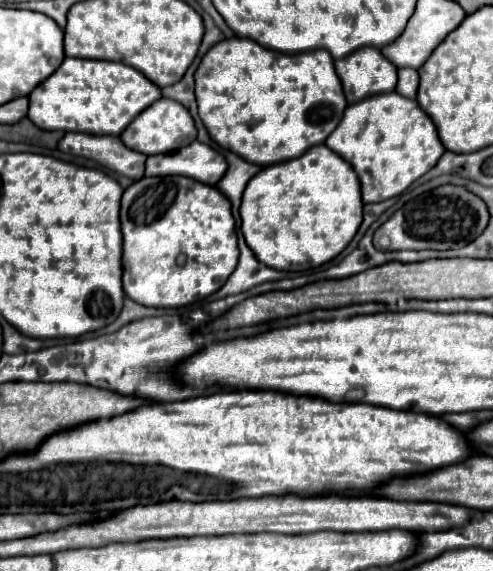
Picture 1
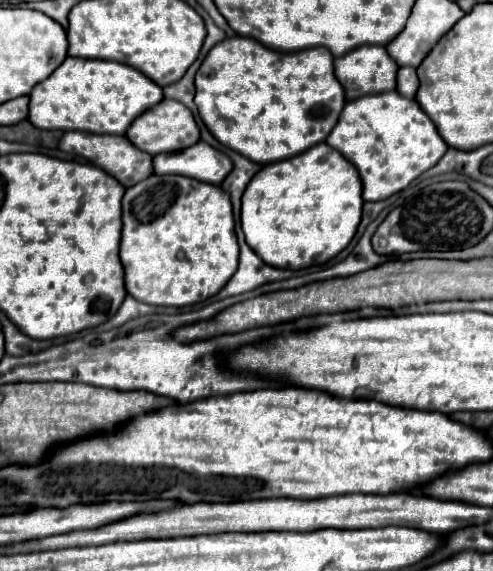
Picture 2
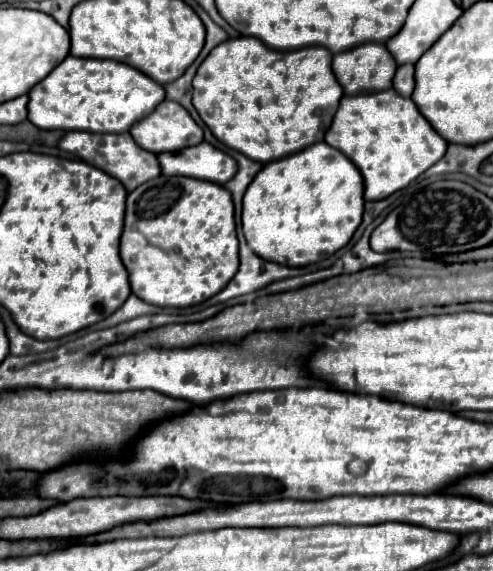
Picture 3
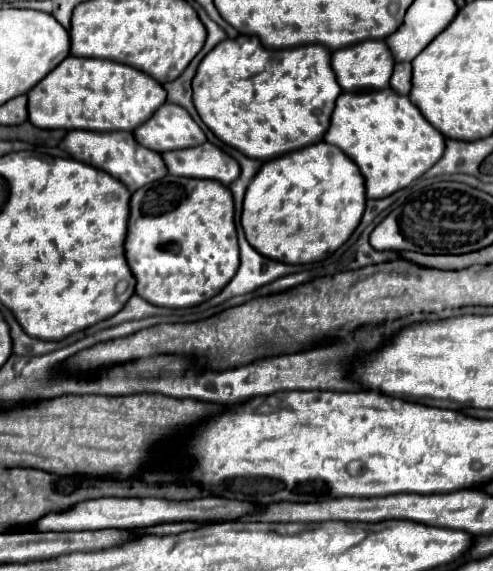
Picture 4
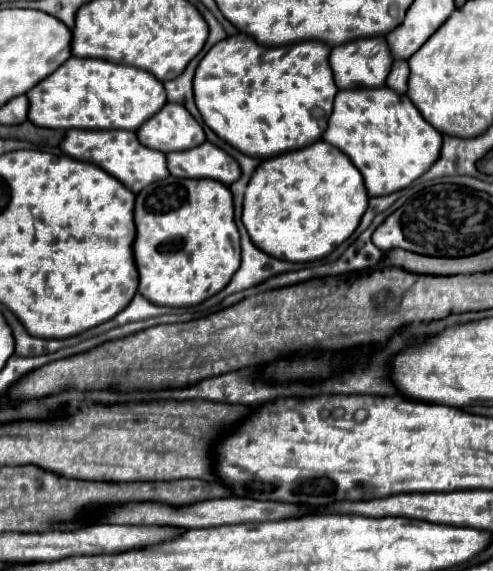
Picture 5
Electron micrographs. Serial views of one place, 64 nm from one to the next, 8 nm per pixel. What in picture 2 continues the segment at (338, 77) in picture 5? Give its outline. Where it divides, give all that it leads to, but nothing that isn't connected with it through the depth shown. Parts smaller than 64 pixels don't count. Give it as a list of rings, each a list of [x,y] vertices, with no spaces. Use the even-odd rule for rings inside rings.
[[[360,46],[342,58],[336,60],[336,78],[346,90],[348,100],[356,100],[360,96],[376,94],[376,92],[390,92],[396,88],[396,62],[388,56],[388,52],[382,46]]]

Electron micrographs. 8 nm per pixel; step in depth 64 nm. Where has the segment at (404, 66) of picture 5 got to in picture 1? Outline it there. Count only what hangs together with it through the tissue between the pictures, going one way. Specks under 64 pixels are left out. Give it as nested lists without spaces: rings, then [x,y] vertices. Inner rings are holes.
[[[400,68],[396,92],[400,92],[402,96],[408,96],[412,100],[412,98],[416,98],[416,90],[418,90],[418,72],[414,68]]]

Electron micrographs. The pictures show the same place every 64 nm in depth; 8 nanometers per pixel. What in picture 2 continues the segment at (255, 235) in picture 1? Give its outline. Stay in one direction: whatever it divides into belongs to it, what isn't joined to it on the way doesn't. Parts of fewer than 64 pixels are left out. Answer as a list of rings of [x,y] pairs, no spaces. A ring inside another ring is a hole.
[[[316,144],[300,156],[266,164],[248,184],[242,200],[242,230],[248,246],[276,268],[302,270],[312,264],[324,264],[344,250],[356,234],[362,218],[362,184],[356,168],[328,144]]]

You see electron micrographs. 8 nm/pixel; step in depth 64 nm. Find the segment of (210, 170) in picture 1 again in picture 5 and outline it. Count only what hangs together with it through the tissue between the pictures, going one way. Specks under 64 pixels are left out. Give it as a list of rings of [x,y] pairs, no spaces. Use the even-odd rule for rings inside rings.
[[[210,142],[184,152],[170,152],[166,154],[166,160],[172,176],[212,178],[222,184],[232,184],[240,178],[240,166],[236,160]]]

